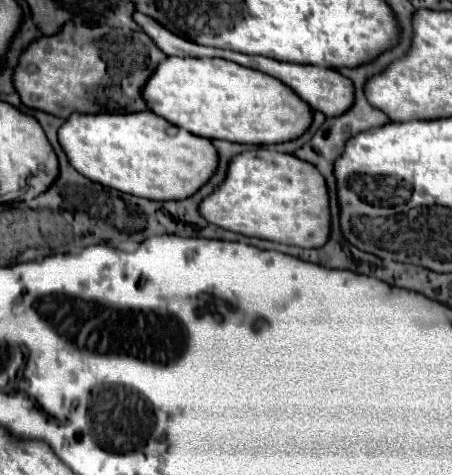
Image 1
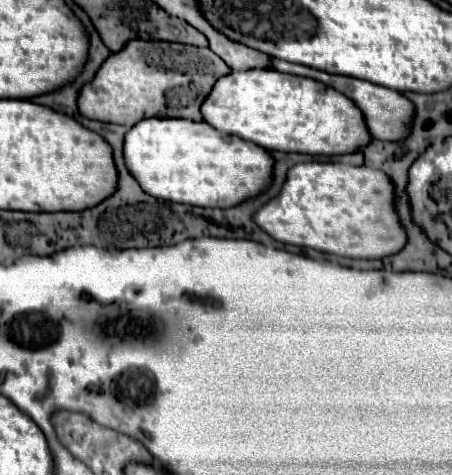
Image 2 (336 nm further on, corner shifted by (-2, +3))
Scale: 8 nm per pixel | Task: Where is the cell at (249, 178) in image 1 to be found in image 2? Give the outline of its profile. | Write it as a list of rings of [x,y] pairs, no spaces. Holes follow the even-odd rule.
[[[300,163],[288,171],[288,179],[282,187],[282,193],[264,205],[254,221],[276,241],[310,247],[324,253],[334,253],[352,259],[382,259],[396,255],[406,245],[408,237],[400,223],[400,217],[394,207],[394,185],[392,179],[372,167],[352,167],[344,163]]]

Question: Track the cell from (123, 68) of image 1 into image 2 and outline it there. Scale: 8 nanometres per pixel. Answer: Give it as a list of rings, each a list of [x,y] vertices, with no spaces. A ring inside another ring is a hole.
[[[130,41],[120,53],[110,55],[96,79],[78,97],[80,113],[88,119],[132,127],[146,117],[184,117],[202,121],[202,103],[214,83],[232,69],[208,47],[166,41]]]

